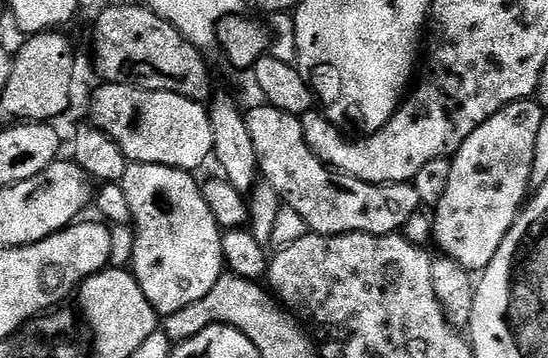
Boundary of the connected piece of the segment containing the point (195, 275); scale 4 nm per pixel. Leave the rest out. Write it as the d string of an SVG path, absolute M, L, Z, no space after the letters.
M129 163L119 183L127 197L132 217L132 228L137 228L133 237L133 265L131 272L143 289L147 302L159 315L170 315L204 299L215 287L226 268L221 239L223 230L215 223L211 207L201 197L201 185L187 169L163 167L151 163Z

